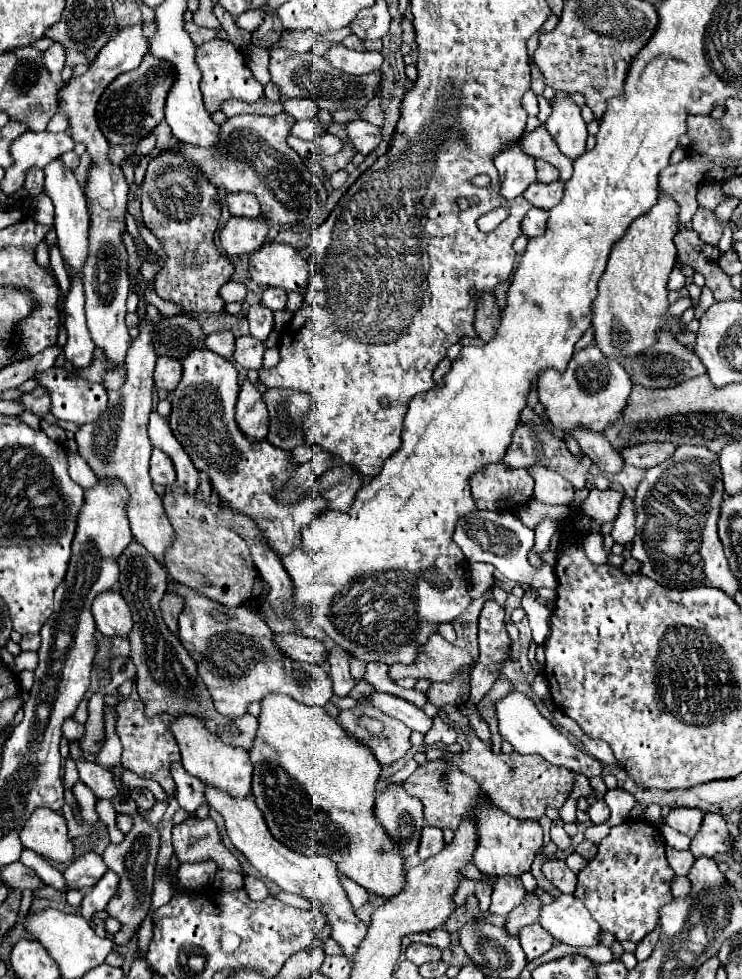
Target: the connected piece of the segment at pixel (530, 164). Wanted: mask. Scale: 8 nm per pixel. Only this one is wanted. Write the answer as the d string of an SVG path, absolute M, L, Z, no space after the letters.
M514 142L508 150L496 156L494 160L502 186L500 186L500 196L504 200L512 200L520 196L532 182L536 182L536 168L534 168L534 158L526 156L520 150L520 142Z

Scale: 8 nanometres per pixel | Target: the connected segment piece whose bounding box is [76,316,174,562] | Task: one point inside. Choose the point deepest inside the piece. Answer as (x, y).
(116, 446)

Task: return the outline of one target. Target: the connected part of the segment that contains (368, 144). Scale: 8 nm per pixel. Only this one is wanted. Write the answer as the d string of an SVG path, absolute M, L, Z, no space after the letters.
M356 120L356 122L348 124L348 138L354 142L356 150L362 156L368 156L382 142L382 128L374 126L366 120Z

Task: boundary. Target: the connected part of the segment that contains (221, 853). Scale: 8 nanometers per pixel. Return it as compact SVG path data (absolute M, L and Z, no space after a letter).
M190 816L182 824L174 826L172 844L174 854L180 862L212 860L218 864L220 870L232 870L244 874L236 856L224 846L218 826L210 816L208 818Z

